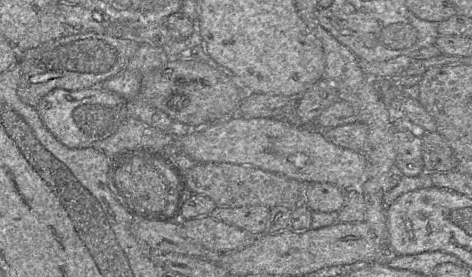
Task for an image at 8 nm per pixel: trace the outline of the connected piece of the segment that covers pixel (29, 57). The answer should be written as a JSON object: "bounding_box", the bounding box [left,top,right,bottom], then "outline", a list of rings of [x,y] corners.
{"bounding_box":[18,30,139,108],"outline":[[[75,30],[36,48],[19,52],[18,96],[22,102],[36,108],[40,100],[54,89],[76,91],[101,86],[126,67],[139,45],[131,38],[114,37],[92,30]]]}

